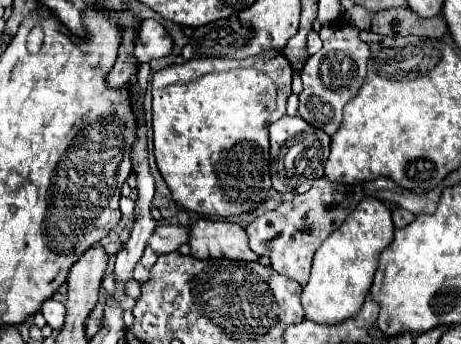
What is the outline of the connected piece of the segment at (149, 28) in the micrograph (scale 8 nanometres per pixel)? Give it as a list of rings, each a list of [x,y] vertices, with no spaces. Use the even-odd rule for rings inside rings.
[[[146,19],[138,33],[134,55],[140,63],[150,63],[154,59],[172,53],[172,37],[156,19]]]

